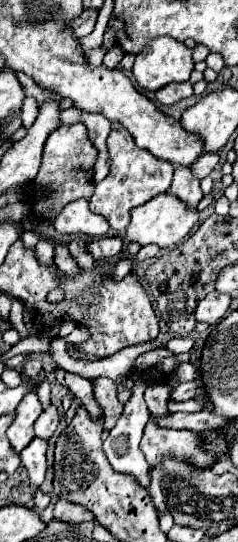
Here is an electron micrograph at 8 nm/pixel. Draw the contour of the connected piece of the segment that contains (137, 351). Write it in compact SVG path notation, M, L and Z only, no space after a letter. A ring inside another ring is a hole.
M55 339L51 343L51 355L53 359L59 363L59 367L63 367L69 373L77 373L85 379L97 379L97 377L107 377L107 379L117 379L121 375L127 375L129 369L133 367L135 359L151 349L159 349L165 347L163 343L143 343L143 345L135 345L135 347L125 347L105 359L97 359L97 361L81 361L81 359L73 359L69 355L69 351L65 349L65 339Z

